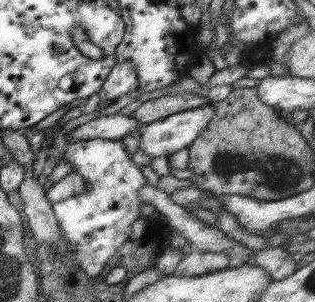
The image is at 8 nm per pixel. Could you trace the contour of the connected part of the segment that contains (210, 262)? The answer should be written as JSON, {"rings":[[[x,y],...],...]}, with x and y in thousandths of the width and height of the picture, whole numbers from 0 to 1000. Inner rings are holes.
{"rings":[[[613,831],[584,848],[552,897],[565,917],[629,917],[727,887],[730,858],[711,838]]]}

